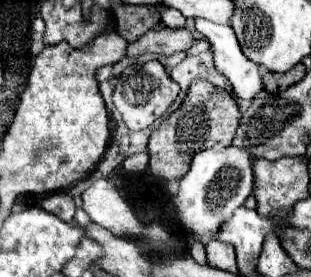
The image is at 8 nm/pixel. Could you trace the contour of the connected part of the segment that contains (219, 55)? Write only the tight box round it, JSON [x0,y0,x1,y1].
[196,19,264,101]

